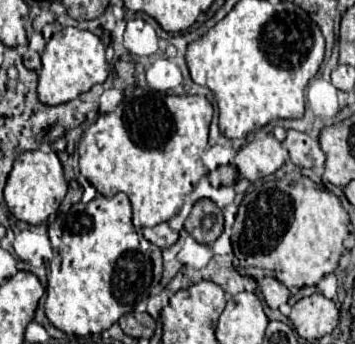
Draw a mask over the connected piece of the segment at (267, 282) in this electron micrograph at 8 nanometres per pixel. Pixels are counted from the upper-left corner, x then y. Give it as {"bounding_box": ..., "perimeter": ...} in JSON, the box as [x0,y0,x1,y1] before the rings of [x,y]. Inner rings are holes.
{"bounding_box":[259,277,289,309],"perimeter":[[[263,277],[261,281],[259,281],[259,287],[261,287],[261,291],[263,291],[263,297],[265,297],[265,303],[271,307],[271,309],[277,309],[281,303],[285,303],[287,299],[289,299],[289,289],[281,283],[281,281],[277,281],[277,279],[273,279],[273,277]]]}

